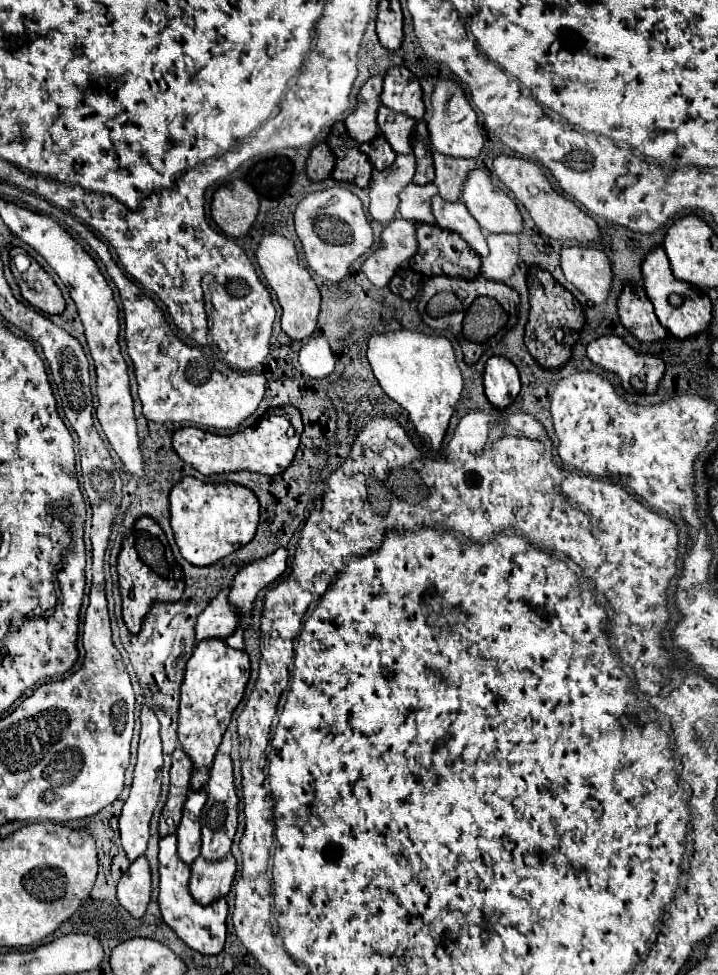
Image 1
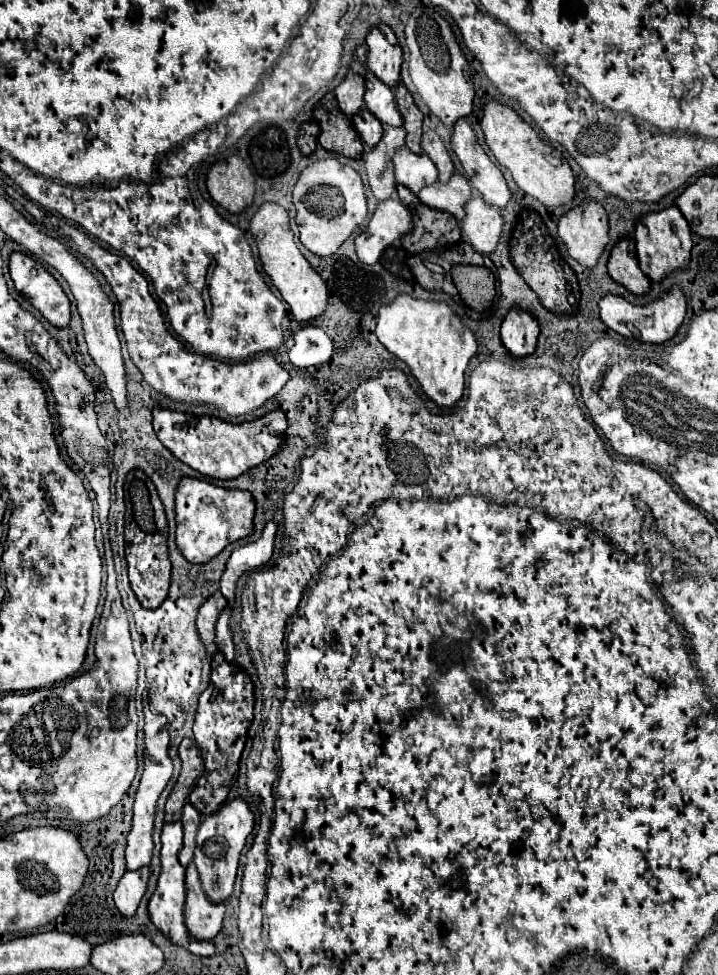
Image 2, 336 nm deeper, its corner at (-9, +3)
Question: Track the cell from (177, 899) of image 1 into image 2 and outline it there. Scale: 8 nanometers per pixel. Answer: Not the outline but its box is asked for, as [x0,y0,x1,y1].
[148,822,216,956]

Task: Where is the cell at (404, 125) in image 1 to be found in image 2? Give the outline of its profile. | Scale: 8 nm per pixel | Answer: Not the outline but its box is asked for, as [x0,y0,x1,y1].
[366,70,402,126]

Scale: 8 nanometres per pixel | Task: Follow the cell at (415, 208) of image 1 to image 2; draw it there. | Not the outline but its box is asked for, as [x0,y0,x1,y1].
[394,148,438,194]

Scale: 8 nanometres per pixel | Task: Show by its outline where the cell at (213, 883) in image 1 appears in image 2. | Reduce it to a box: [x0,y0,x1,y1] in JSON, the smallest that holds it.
[186,864,226,940]

